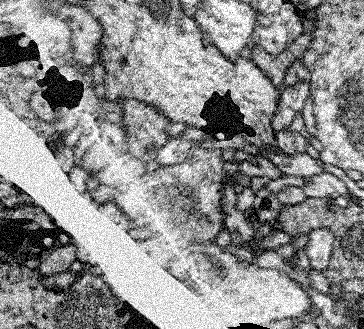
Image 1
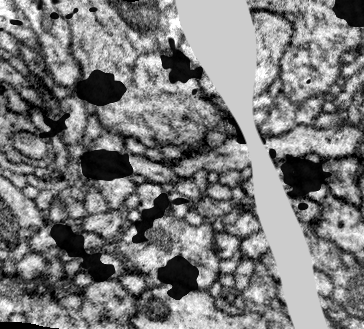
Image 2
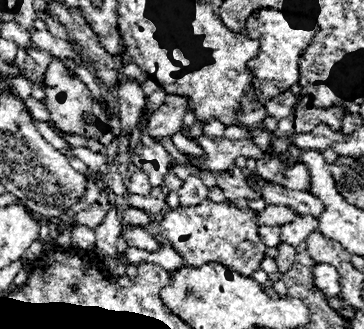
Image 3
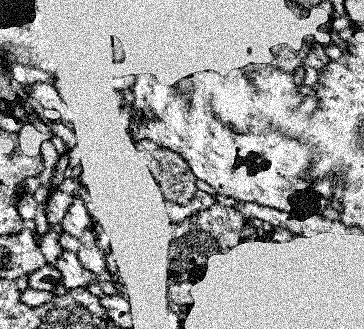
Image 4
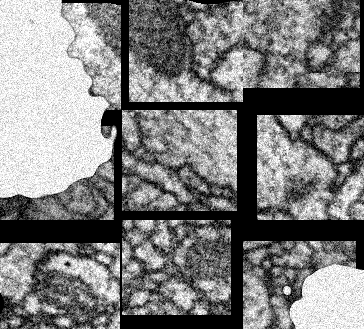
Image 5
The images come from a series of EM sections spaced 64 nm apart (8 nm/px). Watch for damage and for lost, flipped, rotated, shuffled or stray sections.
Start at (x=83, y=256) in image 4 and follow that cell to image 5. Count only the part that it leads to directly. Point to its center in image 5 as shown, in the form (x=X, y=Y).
(x=163, y=237)

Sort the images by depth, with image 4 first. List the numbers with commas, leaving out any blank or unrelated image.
4, 1, 5, 2, 3

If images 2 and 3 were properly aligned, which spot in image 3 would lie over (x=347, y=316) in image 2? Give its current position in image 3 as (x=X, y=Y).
(x=357, y=317)

